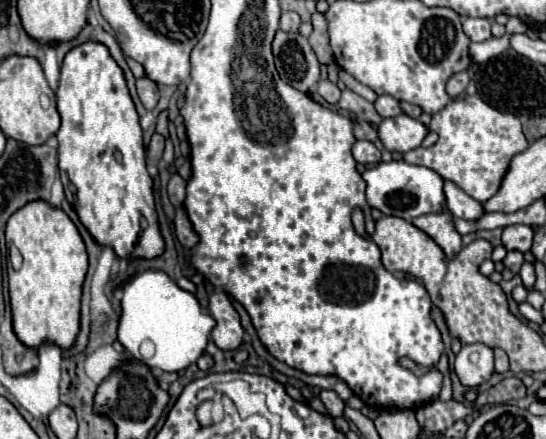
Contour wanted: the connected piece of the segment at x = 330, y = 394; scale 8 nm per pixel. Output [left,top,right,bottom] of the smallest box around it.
[319,389,345,417]

